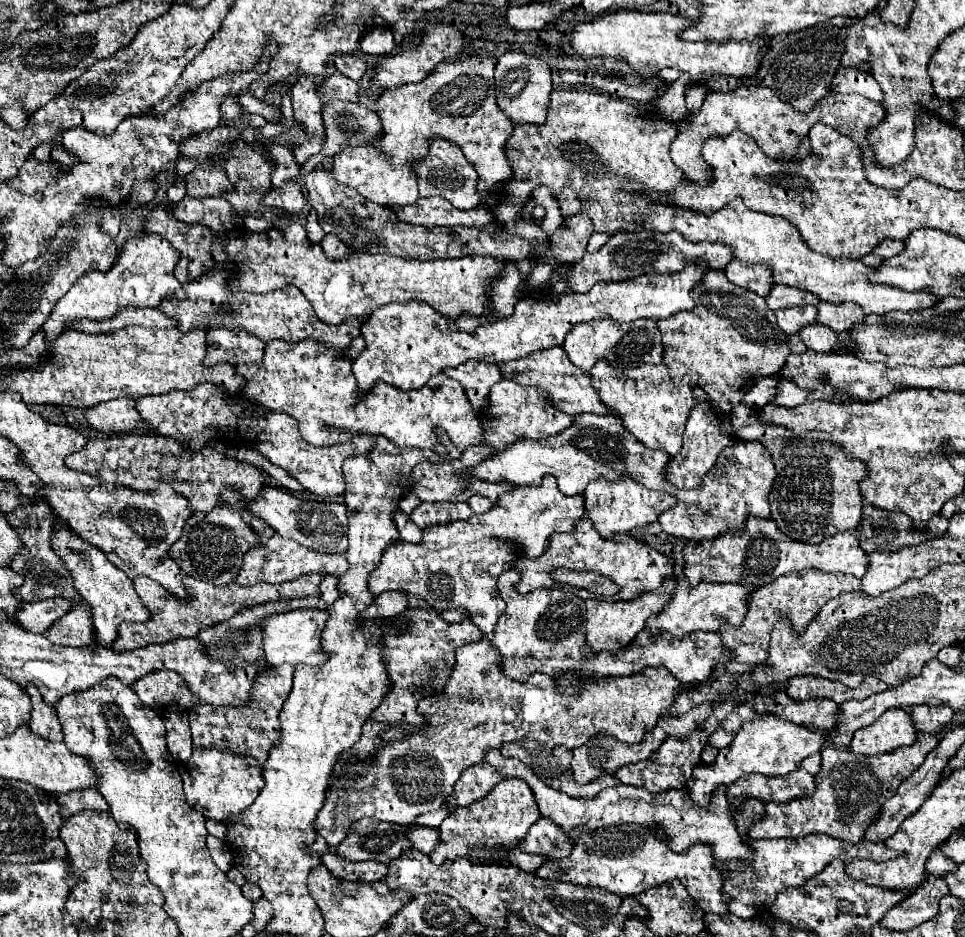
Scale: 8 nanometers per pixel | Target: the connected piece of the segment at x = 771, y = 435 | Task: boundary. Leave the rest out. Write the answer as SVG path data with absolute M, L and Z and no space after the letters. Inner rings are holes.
M767 426L759 438L769 448L773 462L779 464L777 478L769 496L771 518L793 540L819 544L829 536L845 530L855 530L863 514L863 498L859 482L867 478L867 464L857 458L849 458L839 446L833 444L827 432L807 432L803 436L793 434L783 426ZM799 462L799 466L785 464Z

